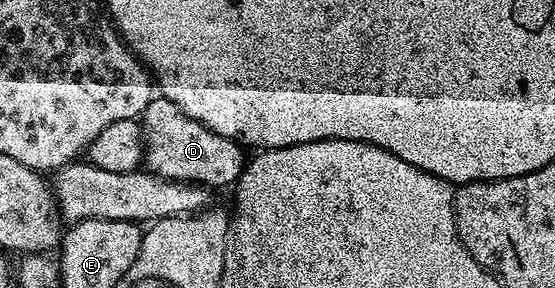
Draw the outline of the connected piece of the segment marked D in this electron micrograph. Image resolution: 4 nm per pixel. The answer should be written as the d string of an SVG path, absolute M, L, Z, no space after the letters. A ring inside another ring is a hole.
M161 94L148 102L140 123L144 133L145 171L164 180L175 180L178 184L201 184L207 190L229 189L237 185L248 156L234 140L208 130L208 126L194 118L188 118L180 106Z

